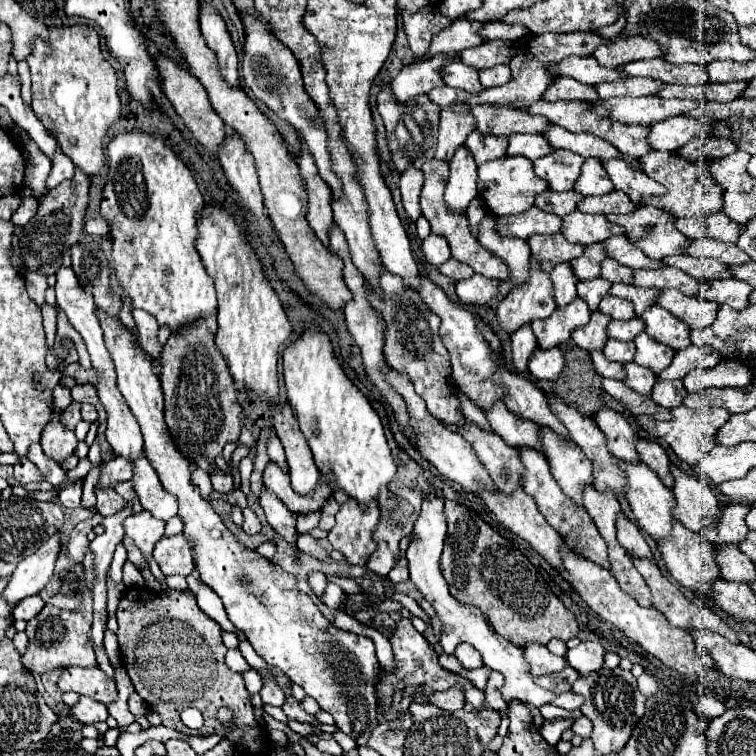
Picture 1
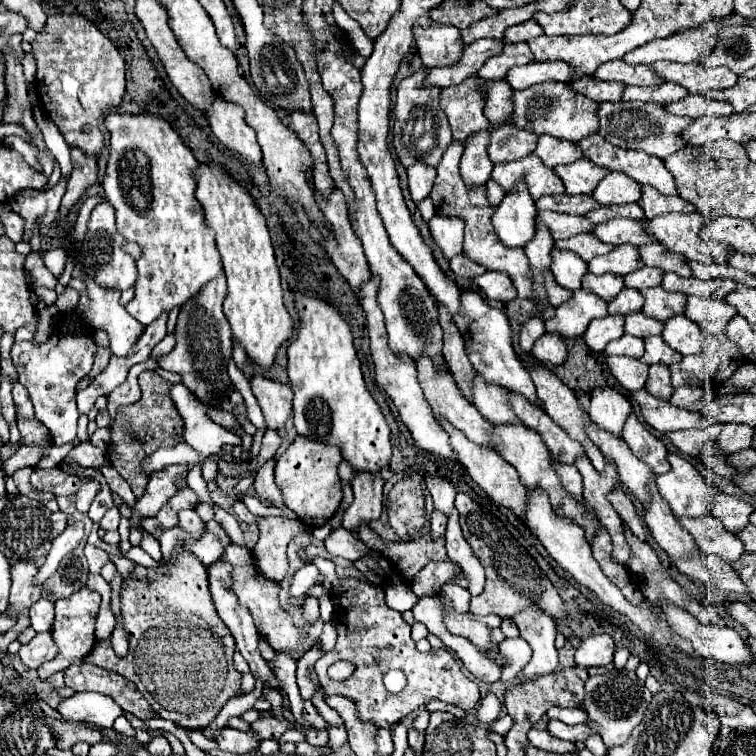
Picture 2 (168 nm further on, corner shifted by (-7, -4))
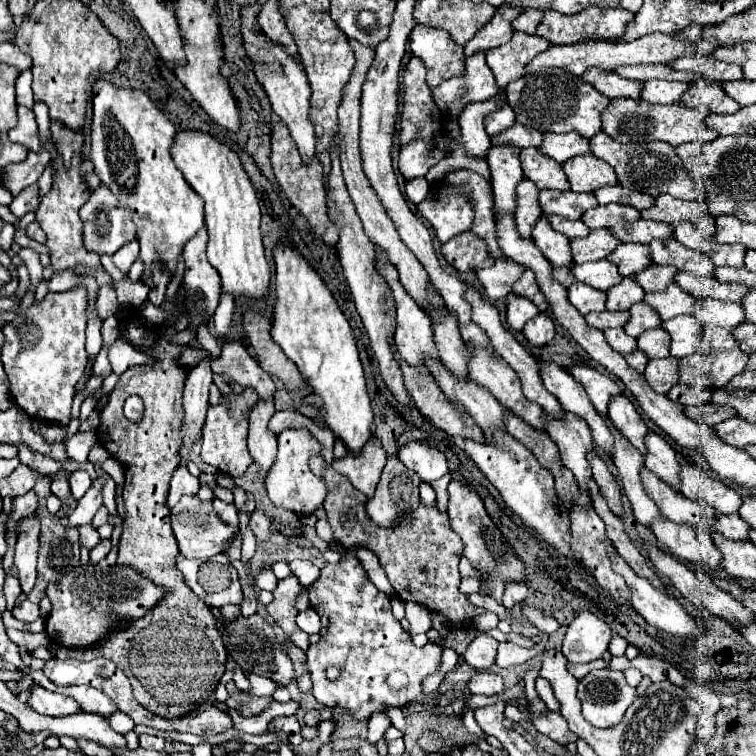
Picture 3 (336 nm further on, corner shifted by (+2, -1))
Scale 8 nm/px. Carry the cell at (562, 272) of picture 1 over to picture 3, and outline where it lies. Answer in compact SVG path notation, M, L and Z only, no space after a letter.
M542 213L542 217L536 221L536 227L532 229L532 239L534 239L536 247L544 253L544 257L546 257L554 267L572 265L570 239L564 237L562 233L556 233L556 231L548 225L548 215Z

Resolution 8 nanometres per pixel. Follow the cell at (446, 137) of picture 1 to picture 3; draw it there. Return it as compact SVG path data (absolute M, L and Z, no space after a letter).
M484 51L474 53L466 59L466 73L462 77L448 79L434 89L434 101L446 117L458 117L464 105L486 101L500 91L484 57Z

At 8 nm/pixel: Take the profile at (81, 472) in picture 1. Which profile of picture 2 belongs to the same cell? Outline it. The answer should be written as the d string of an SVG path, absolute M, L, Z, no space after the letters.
M183 464L169 466L165 472L157 472L157 476L149 478L143 496L137 496L131 506L131 520L135 528L141 528L143 520L157 516L161 506L173 496L173 492L177 492L177 488L173 488L173 472L181 472L181 468Z

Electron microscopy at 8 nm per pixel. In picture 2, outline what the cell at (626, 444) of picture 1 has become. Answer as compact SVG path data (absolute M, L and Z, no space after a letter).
M605 388L605 390L593 392L589 418L601 430L613 434L615 438L621 438L621 432L623 432L623 426L629 414L631 414L631 404L617 390Z

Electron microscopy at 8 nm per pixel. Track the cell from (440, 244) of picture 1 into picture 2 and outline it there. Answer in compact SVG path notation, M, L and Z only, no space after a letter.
M435 214L429 222L429 230L431 236L435 240L435 244L441 248L443 256L447 260L451 260L453 256L461 254L463 248L463 220L457 218L445 218Z

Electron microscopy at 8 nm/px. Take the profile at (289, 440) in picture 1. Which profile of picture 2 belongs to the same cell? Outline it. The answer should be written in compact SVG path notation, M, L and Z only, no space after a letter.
M255 376L251 380L253 394L263 410L267 428L283 430L287 420L293 414L293 392L291 386L285 386L275 380L265 380L263 376Z

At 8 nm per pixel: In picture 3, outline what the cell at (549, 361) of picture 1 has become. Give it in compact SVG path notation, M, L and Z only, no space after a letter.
M538 313L536 317L532 317L532 319L524 325L522 333L526 335L526 339L528 339L532 345L542 347L542 345L550 343L552 337L554 337L554 321L552 321L552 317L546 315L546 313Z

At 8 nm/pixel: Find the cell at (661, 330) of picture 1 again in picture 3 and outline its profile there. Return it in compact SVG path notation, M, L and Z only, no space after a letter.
M680 315L670 321L664 321L662 325L670 337L672 337L672 347L670 355L672 357L688 357L694 355L700 349L700 337L702 337L702 325L696 315Z

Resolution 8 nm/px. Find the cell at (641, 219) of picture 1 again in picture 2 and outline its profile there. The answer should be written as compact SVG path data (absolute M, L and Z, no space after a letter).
M669 212L663 216L655 216L643 222L645 232L649 232L659 244L665 246L667 252L675 252L685 256L687 260L709 262L709 264L725 264L727 254L733 252L727 244L717 244L713 240L701 240L701 220L699 212L679 214Z

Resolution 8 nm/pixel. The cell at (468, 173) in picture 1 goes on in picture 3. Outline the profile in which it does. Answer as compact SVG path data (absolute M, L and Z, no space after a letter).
M492 97L488 101L480 101L480 103L472 103L466 105L458 117L460 121L460 129L462 129L462 139L464 139L464 147L470 155L474 157L486 157L488 147L490 147L490 137L484 129L484 117L496 109L500 109L500 105L504 105L502 97Z

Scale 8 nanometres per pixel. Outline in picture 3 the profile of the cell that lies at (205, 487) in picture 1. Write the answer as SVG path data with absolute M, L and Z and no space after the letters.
M244 389L242 395L232 395L232 397L222 397L218 405L210 405L208 407L208 415L206 415L206 423L202 429L202 461L208 465L218 467L222 473L236 477L242 477L248 469L248 465L252 465L252 457L248 459L248 447L246 447L246 433L248 433L248 415L252 411L252 407L256 405L258 395L254 393L254 389Z

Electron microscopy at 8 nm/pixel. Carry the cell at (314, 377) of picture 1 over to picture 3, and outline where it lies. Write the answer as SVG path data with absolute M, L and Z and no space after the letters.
M278 241L274 245L276 261L276 299L272 341L282 347L286 357L294 361L310 383L314 393L308 403L322 407L324 423L340 437L348 451L358 453L372 437L372 407L366 393L366 381L352 327L340 311L332 291L310 263L292 245Z

